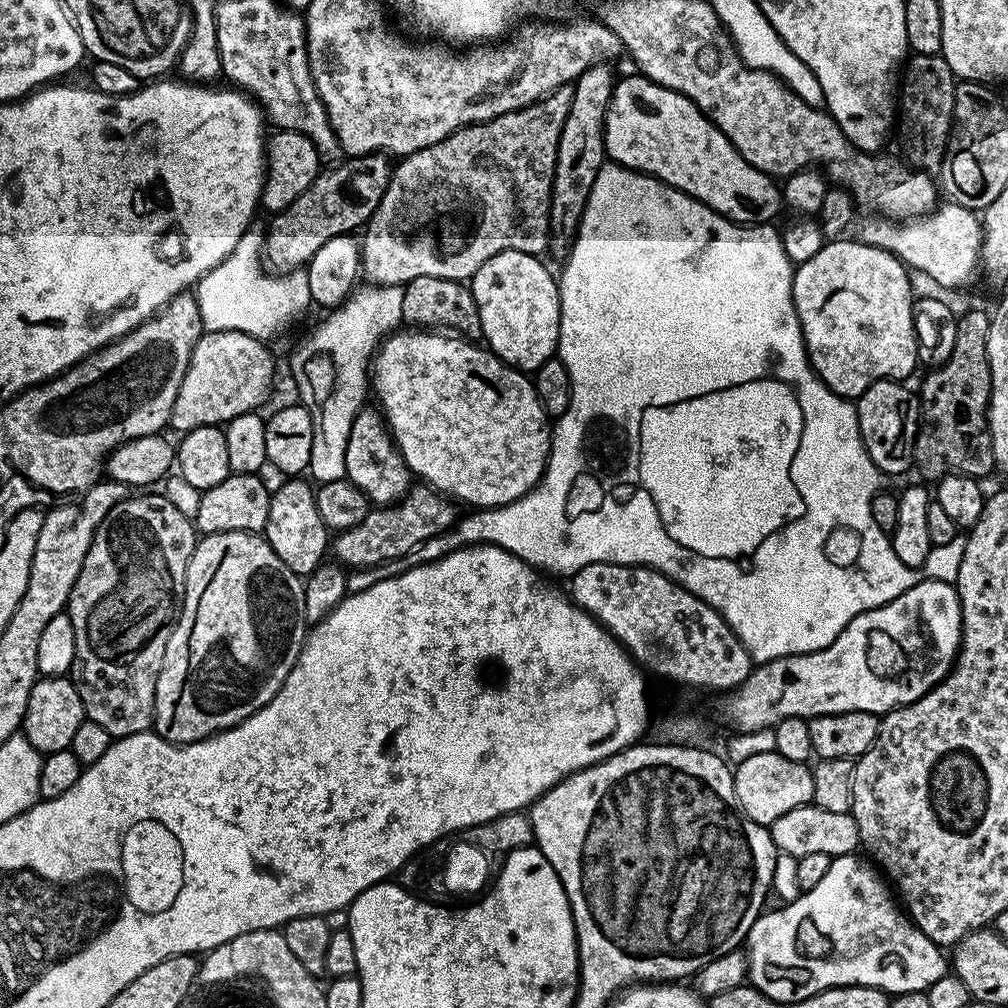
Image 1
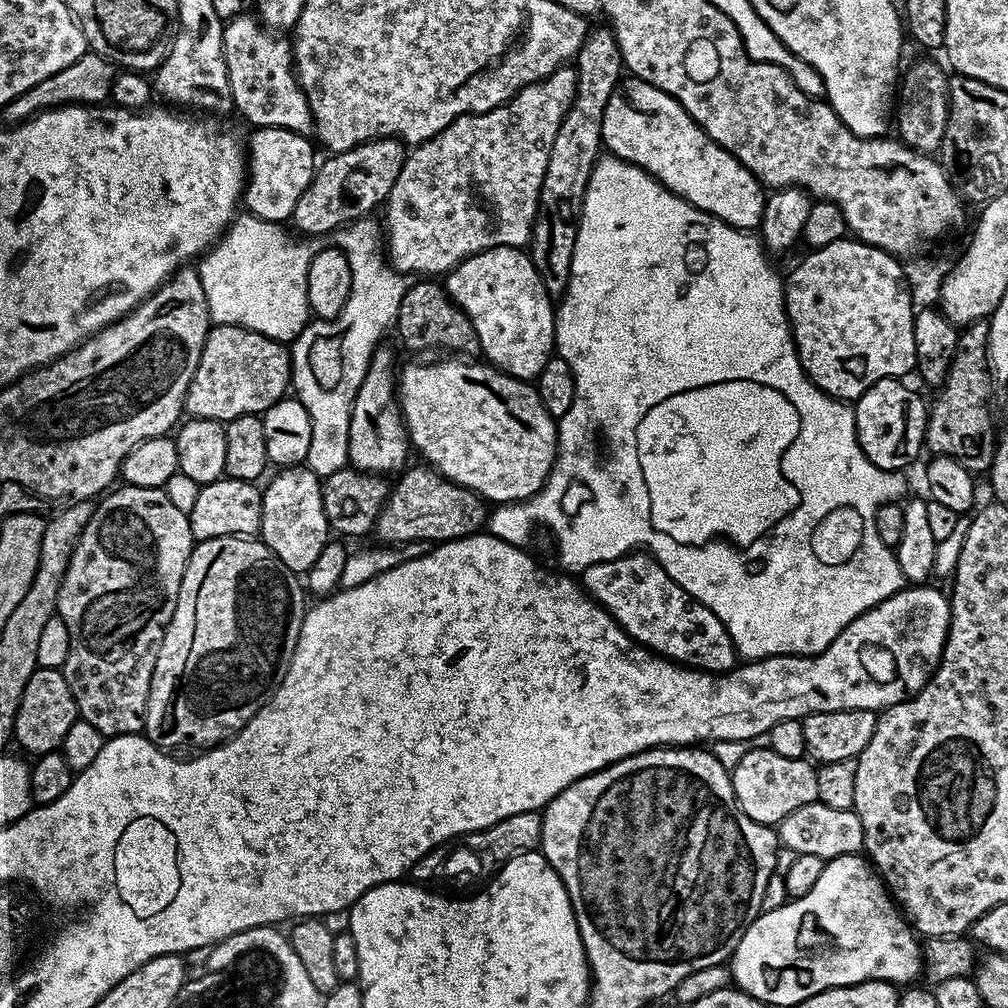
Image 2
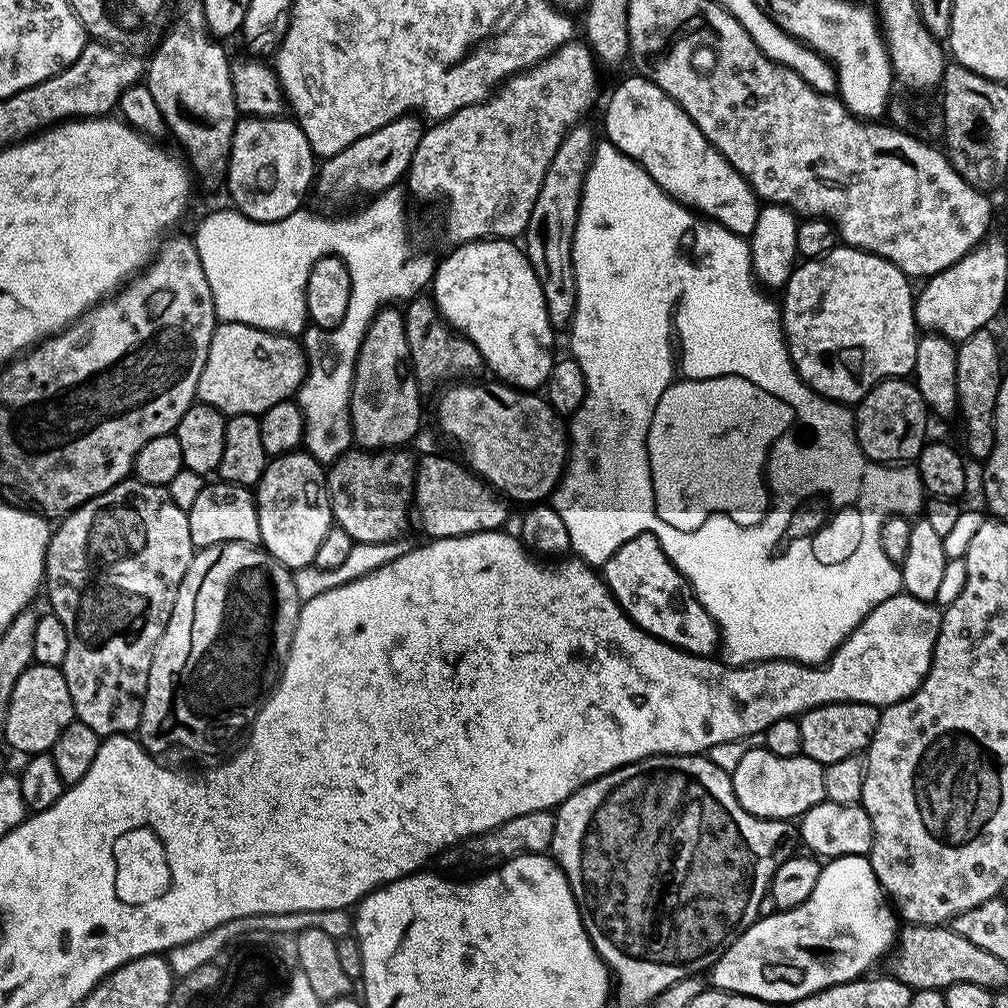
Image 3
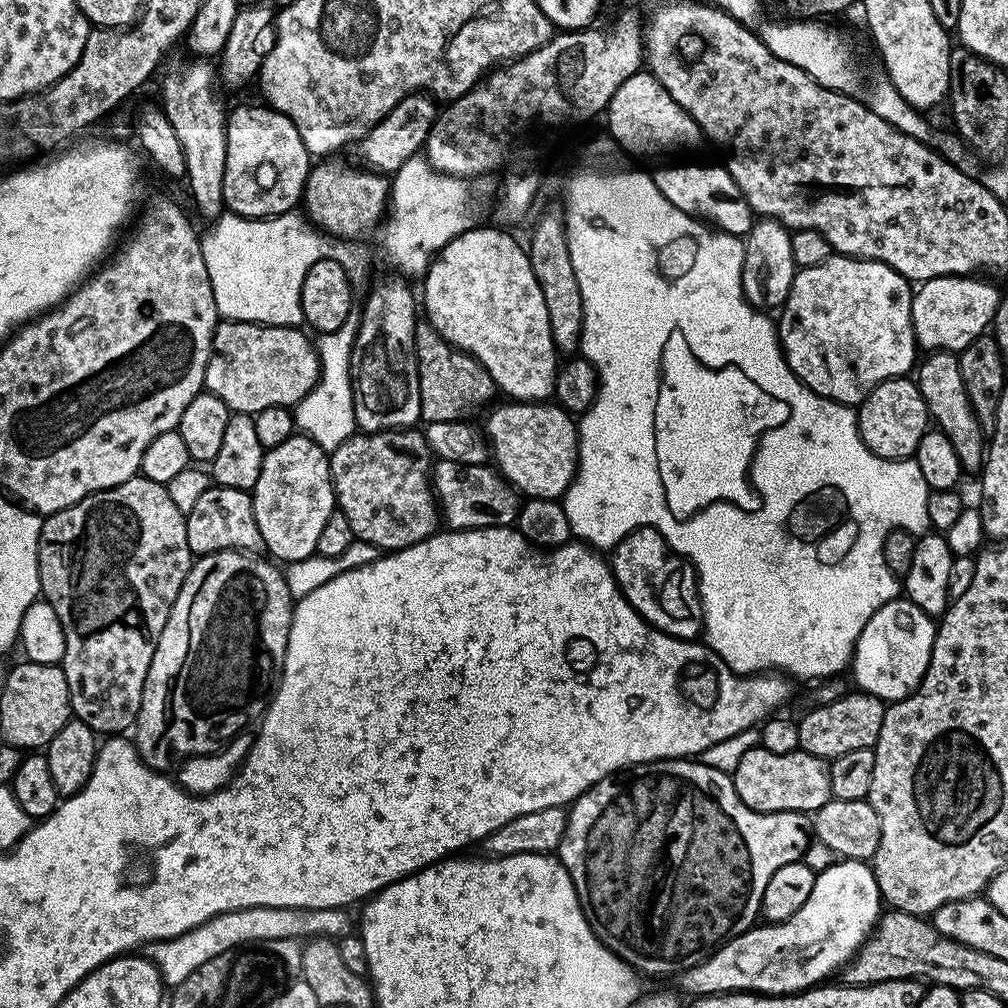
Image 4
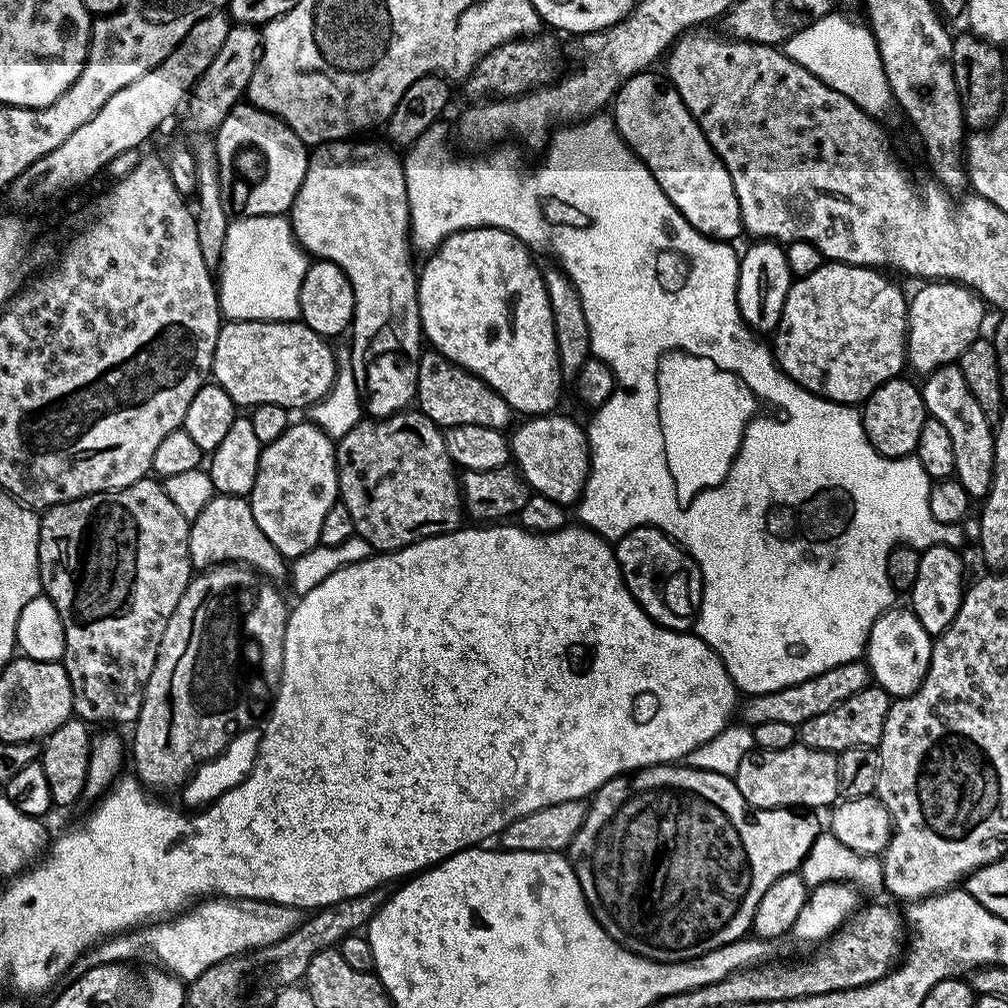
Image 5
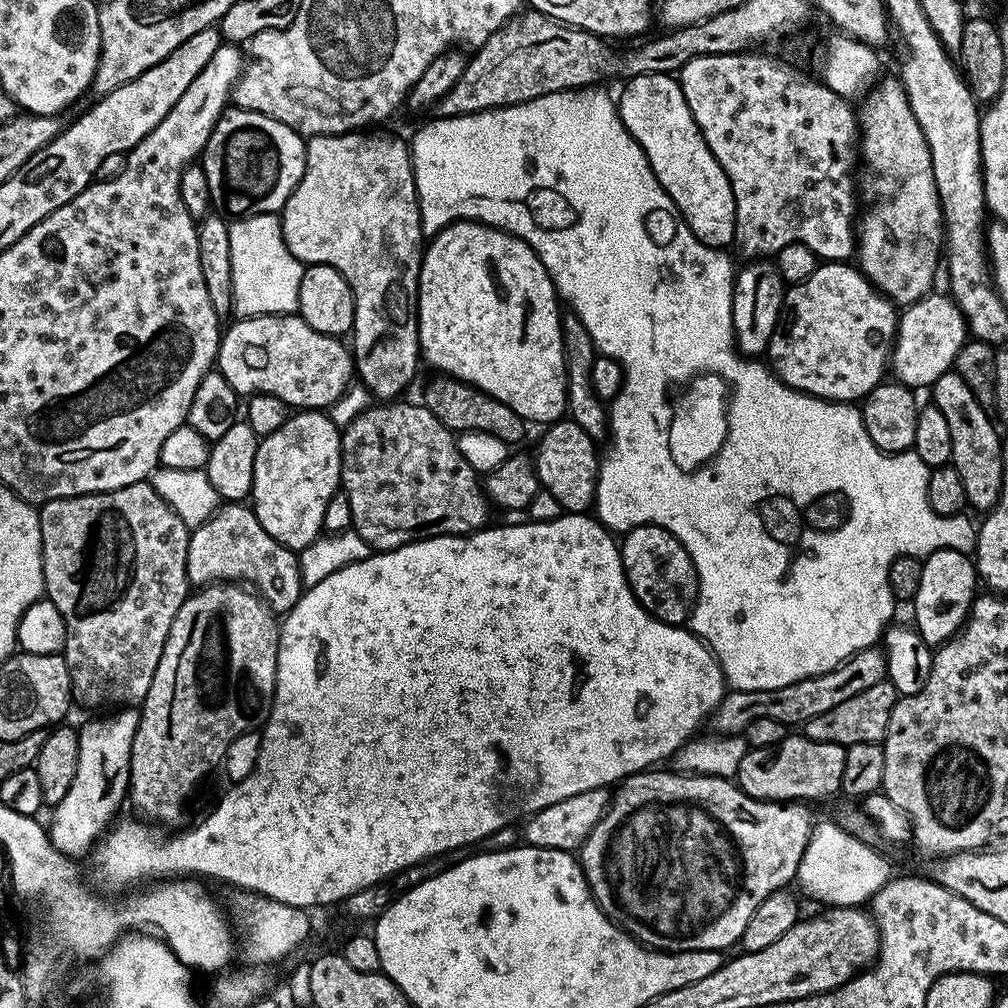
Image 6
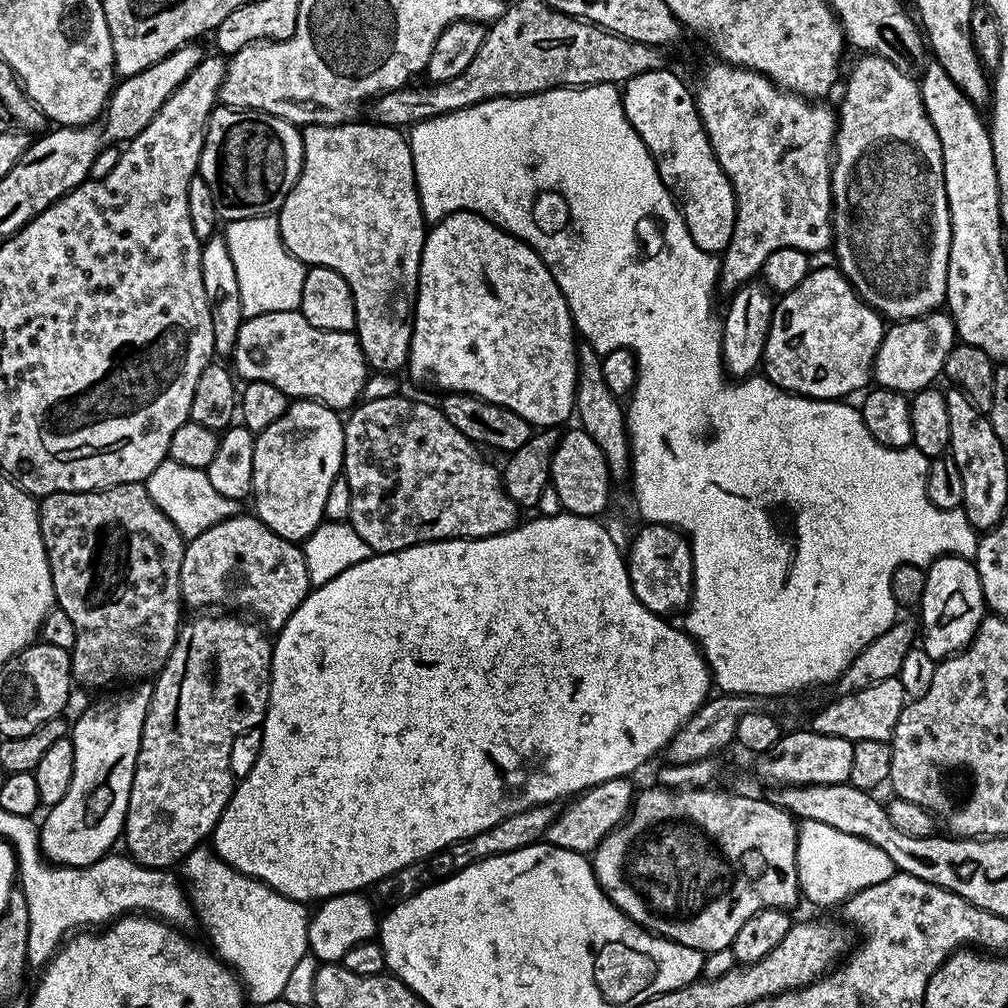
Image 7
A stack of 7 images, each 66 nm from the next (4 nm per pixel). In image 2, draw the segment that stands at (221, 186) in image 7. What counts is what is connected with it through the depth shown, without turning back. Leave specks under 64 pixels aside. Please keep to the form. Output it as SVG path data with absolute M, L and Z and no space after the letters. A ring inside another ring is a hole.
M256 128L253 133L246 140L243 207L263 220L287 221L294 206L298 206L298 198L302 198L306 186L310 186L312 175L318 167L316 152L312 149L313 141L307 136L281 128Z

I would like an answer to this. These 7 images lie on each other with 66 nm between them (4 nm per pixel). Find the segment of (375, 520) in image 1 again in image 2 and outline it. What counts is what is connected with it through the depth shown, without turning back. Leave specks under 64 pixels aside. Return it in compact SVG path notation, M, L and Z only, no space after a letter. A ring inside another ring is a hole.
M413 463L399 473L400 481L394 484L381 507L380 517L376 519L374 536L380 539L377 541L381 545L399 545L415 540L443 542L479 533L487 525L490 515L484 497L448 480L427 463L419 463Z

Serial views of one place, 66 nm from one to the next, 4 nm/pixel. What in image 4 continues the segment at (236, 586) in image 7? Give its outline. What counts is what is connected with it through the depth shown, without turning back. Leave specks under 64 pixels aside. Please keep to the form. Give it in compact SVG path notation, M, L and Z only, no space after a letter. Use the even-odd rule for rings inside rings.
M210 486L198 503L185 515L186 542L190 542L193 557L211 552L247 552L256 554L264 548L264 539L254 518L251 492Z

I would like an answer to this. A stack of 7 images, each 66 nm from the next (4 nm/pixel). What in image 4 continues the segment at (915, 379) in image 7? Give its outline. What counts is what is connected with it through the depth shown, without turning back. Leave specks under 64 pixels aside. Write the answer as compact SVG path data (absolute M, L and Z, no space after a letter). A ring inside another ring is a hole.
M971 275L966 276L939 276L938 278L930 278L929 280L923 281L913 291L912 294L912 329L916 335L916 343L921 349L926 348L929 353L933 352L952 352L959 354L962 349L966 346L970 346L970 342L974 342L979 338L979 336L985 335L989 331L992 319L996 313L996 307L1000 305L1000 293L1001 289L999 287L995 288L992 284L987 284L984 280L976 280L980 278L973 278Z

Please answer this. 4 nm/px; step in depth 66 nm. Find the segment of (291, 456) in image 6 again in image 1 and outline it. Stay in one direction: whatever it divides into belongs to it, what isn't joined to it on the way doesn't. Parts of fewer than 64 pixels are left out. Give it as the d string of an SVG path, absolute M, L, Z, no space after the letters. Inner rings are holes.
M285 479L285 484L272 492L270 514L263 530L268 545L276 551L278 558L282 558L282 562L286 562L286 566L290 566L290 570L294 570L294 574L301 578L307 578L316 567L325 563L326 553L330 548L330 529L318 514L313 485L305 480Z

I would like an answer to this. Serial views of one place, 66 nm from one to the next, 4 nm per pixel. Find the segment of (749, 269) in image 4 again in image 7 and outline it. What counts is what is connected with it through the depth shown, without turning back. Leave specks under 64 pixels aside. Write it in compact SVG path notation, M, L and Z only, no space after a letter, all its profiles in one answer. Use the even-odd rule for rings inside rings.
M753 278L731 293L728 309L722 312L720 349L724 359L724 371L732 378L744 378L755 373L764 359L766 338L770 334L774 293L767 284Z

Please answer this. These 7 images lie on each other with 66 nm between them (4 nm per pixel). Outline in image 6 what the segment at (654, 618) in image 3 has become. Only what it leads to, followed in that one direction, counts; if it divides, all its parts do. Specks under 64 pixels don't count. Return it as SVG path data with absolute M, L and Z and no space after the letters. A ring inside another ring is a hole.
M638 524L623 533L619 545L624 573L636 601L654 618L667 624L683 625L696 605L700 579L696 577L696 567L682 542L662 526Z

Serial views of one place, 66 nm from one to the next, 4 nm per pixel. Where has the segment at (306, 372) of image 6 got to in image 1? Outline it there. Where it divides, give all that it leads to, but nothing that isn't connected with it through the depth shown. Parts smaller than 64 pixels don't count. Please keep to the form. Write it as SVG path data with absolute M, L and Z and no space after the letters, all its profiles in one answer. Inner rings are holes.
M204 332L190 354L186 378L178 386L172 413L168 419L171 431L183 434L203 424L223 426L238 414L257 411L272 392L276 360L259 336L241 332Z

